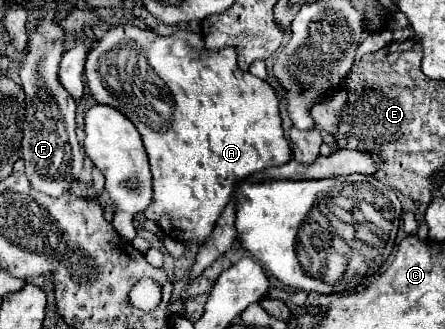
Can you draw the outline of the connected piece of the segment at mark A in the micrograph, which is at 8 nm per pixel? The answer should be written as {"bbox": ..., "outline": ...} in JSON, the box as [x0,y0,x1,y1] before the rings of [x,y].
{"bbox":[86,26,292,244],"outline":[[[114,26],[102,36],[102,40],[98,40],[98,46],[88,54],[88,58],[86,58],[86,78],[88,78],[88,88],[90,88],[92,98],[98,104],[108,104],[108,106],[116,108],[118,112],[122,112],[128,120],[134,122],[134,126],[138,128],[138,132],[142,136],[142,142],[144,142],[148,158],[150,158],[152,180],[154,180],[154,184],[152,184],[154,186],[154,202],[150,204],[150,208],[146,208],[144,216],[148,220],[154,220],[164,230],[166,236],[170,236],[170,238],[174,238],[178,242],[202,244],[210,236],[212,228],[216,226],[216,220],[222,214],[222,208],[228,204],[234,184],[238,180],[248,178],[248,176],[252,176],[256,172],[262,172],[266,168],[286,164],[292,158],[292,150],[288,146],[288,140],[282,134],[280,102],[278,102],[278,96],[276,96],[274,88],[266,80],[260,80],[260,78],[252,76],[250,72],[240,70],[238,64],[236,64],[236,50],[232,46],[224,48],[224,50],[208,52],[208,50],[205,50],[201,34],[193,33],[192,35],[196,35],[196,37],[190,37],[190,34],[192,32],[183,30],[164,38],[164,36],[158,36],[158,34],[150,32],[150,30],[140,30],[136,26]]]}

